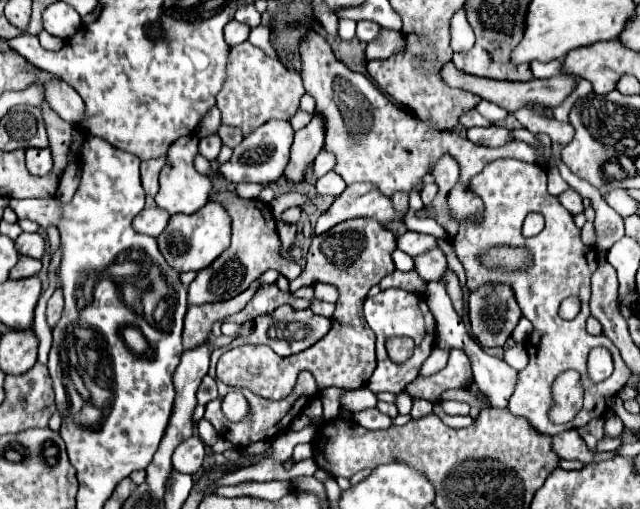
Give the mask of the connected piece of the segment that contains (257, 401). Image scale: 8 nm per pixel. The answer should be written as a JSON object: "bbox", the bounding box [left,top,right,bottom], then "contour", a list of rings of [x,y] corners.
{"bbox":[204,373,320,447],"contour":[[[310,373],[304,375],[304,387],[302,387],[302,391],[294,391],[290,397],[286,397],[286,399],[282,399],[282,401],[262,399],[262,397],[254,395],[252,391],[244,391],[244,395],[246,395],[246,399],[250,401],[250,407],[252,407],[252,417],[250,417],[250,421],[242,421],[242,423],[228,423],[228,419],[224,417],[224,413],[222,413],[222,409],[220,409],[222,397],[228,393],[228,389],[230,389],[228,385],[224,385],[222,381],[218,381],[218,399],[214,399],[214,401],[210,401],[210,403],[206,405],[204,419],[208,419],[208,421],[214,425],[214,429],[218,431],[218,435],[220,435],[222,439],[234,443],[236,447],[248,447],[248,443],[266,441],[266,439],[276,437],[276,435],[282,433],[282,431],[286,431],[286,429],[290,427],[292,419],[298,417],[298,415],[302,413],[304,405],[306,405],[312,397],[316,397],[318,391],[320,391],[320,389],[318,389],[318,383],[314,381],[314,375],[310,375]]]}

